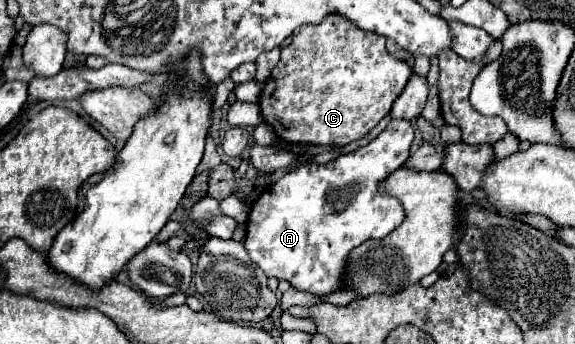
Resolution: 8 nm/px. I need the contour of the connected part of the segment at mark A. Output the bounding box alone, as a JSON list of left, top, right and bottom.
[244,119,414,295]

